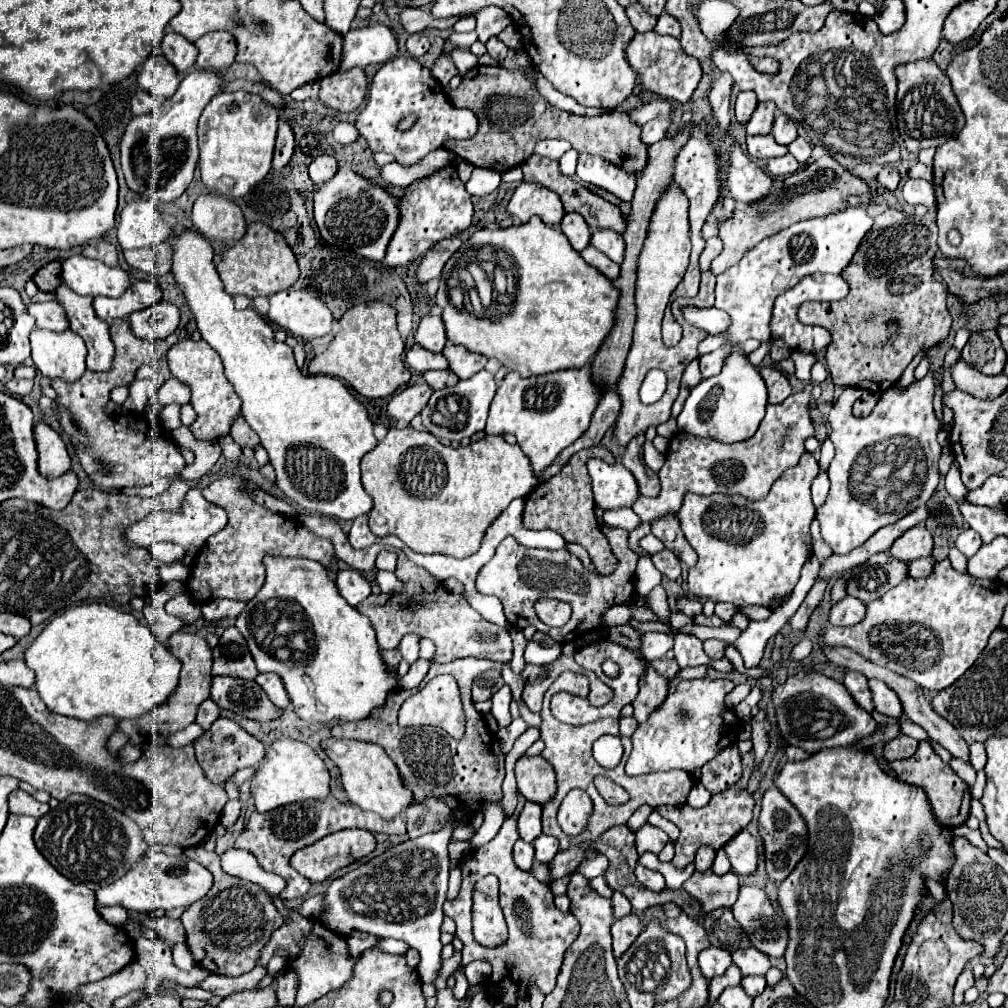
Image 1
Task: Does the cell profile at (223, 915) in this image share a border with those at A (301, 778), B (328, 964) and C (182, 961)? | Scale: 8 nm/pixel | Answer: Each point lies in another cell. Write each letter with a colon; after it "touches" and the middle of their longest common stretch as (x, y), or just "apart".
A: apart
B: touches (267, 942)
C: touches (191, 953)

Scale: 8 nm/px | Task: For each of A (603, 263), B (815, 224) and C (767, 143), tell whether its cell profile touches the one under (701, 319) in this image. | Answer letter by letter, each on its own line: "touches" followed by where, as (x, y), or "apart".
A: apart
B: touches (730, 321)
C: apart

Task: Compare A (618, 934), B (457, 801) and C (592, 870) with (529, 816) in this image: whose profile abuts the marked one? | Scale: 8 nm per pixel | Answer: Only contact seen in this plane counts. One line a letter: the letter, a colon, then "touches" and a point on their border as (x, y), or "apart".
A: apart
B: apart
C: apart

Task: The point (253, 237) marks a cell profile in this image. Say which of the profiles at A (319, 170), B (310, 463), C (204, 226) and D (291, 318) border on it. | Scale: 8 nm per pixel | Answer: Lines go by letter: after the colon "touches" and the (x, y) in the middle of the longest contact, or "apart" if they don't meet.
A: apart
B: touches (221, 282)
C: touches (243, 235)
D: touches (280, 290)

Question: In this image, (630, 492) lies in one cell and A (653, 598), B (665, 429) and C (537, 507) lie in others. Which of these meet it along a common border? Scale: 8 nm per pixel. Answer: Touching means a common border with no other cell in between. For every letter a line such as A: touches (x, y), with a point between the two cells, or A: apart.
A: apart
B: apart
C: touches (590, 475)

